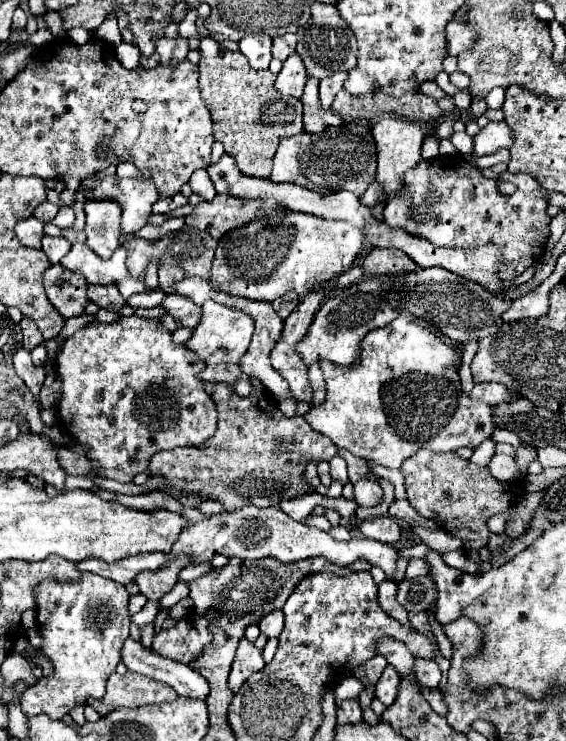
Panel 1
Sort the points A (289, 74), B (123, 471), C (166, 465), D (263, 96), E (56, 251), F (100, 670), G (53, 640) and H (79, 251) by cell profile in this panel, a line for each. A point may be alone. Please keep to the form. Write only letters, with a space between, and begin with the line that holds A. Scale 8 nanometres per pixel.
A
B
C
D
E
F G
H

